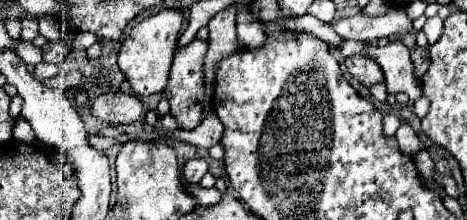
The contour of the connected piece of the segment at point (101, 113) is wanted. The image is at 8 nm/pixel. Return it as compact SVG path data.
M123 90L99 94L93 98L89 110L97 120L111 124L131 124L143 116L141 100Z

